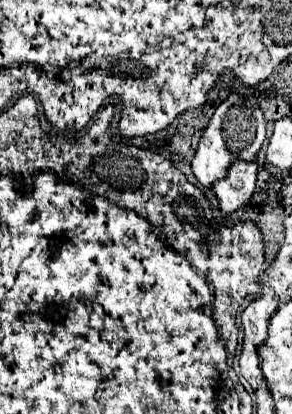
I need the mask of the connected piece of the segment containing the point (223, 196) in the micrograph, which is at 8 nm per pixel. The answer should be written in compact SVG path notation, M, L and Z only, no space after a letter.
M235 160L227 168L227 176L213 184L213 192L219 198L219 208L223 216L235 212L237 208L249 204L257 178L257 160Z

